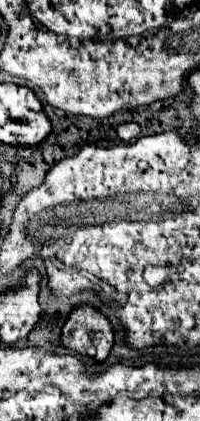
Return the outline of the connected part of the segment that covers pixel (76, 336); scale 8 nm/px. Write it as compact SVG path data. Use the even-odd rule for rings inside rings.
M82 304L70 312L60 340L66 348L72 348L82 356L94 356L102 362L112 350L114 330L110 320L98 308Z

